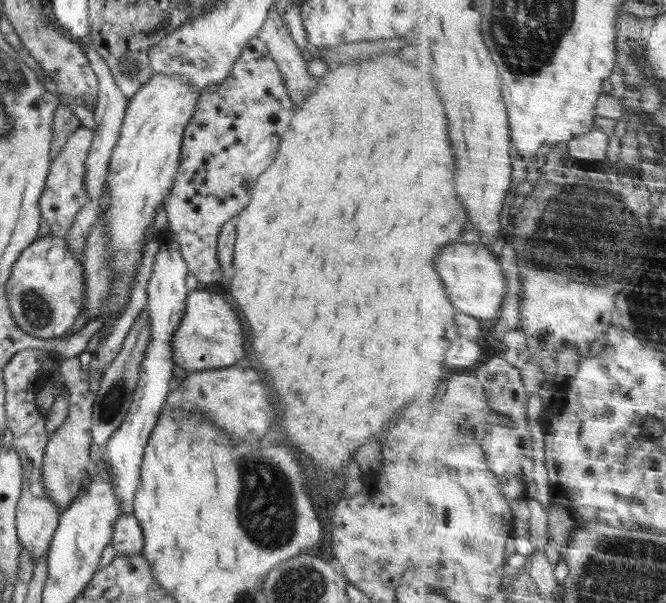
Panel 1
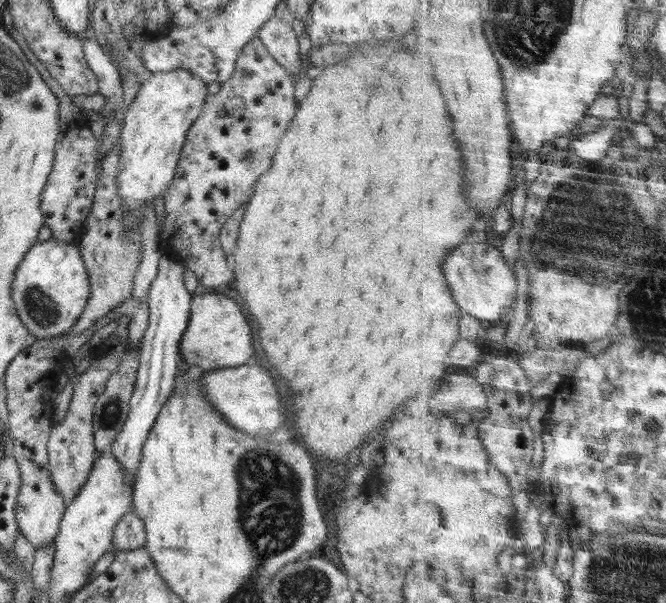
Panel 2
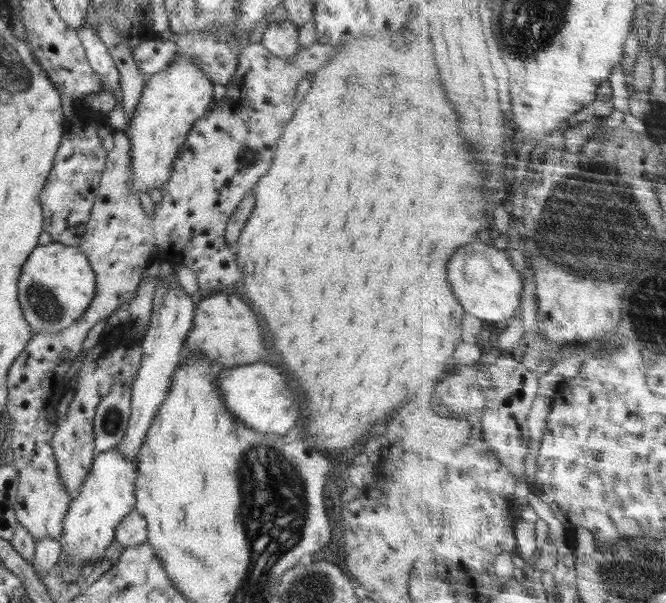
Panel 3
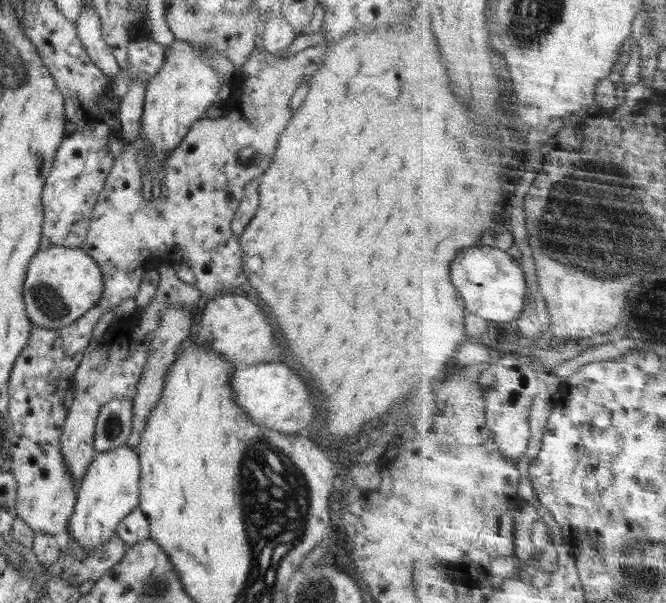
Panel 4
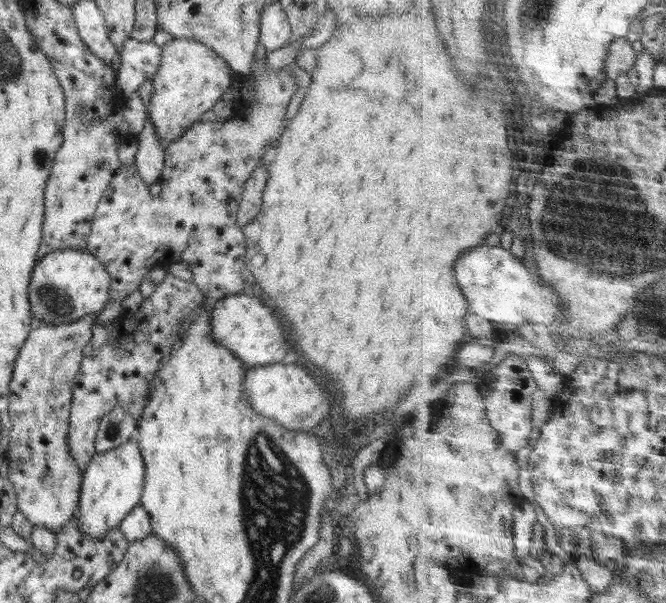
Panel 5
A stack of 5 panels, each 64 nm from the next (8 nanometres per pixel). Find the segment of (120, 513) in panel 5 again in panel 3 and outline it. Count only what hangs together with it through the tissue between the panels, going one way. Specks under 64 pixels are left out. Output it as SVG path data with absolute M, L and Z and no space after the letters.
M118 449L96 452L90 471L76 498L71 499L62 524L62 554L54 570L66 583L76 583L81 570L90 561L104 555L106 548L115 539L115 530L122 518L135 509L136 476L137 461L124 457Z

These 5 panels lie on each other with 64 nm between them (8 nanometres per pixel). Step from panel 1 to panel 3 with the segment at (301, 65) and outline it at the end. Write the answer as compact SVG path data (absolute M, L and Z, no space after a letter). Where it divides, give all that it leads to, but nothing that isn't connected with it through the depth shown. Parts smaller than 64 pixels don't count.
M274 19L262 36L261 43L274 56L290 59L298 51L298 31L295 24L288 19Z

